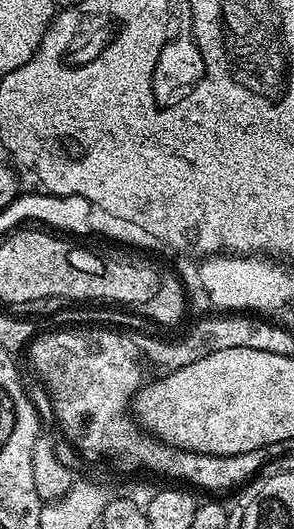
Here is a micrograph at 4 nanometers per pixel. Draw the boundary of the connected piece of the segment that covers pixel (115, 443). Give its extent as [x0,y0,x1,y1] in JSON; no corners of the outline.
[29,328,269,492]

